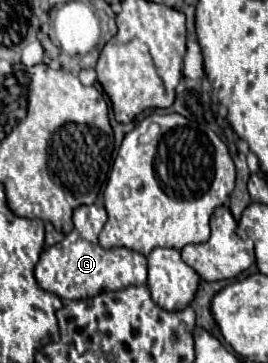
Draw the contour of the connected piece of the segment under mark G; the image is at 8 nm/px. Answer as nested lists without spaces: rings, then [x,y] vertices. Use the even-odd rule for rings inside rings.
[[[94,204],[92,206],[78,206],[74,210],[74,230],[68,236],[64,236],[62,242],[58,242],[50,248],[44,248],[44,252],[40,254],[40,260],[34,268],[34,278],[36,278],[38,286],[56,294],[62,300],[86,300],[86,298],[92,298],[92,296],[106,292],[106,290],[122,290],[128,286],[146,284],[146,276],[148,276],[146,256],[142,256],[140,252],[134,252],[130,248],[108,248],[108,250],[104,250],[98,244],[98,234],[100,234],[104,224],[106,224],[104,206],[94,206]]]

